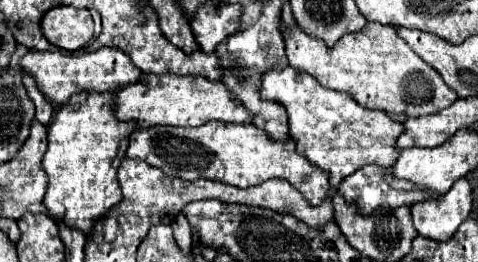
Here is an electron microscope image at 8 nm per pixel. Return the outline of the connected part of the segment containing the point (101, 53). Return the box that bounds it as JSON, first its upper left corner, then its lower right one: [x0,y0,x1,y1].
[20,48,140,104]

